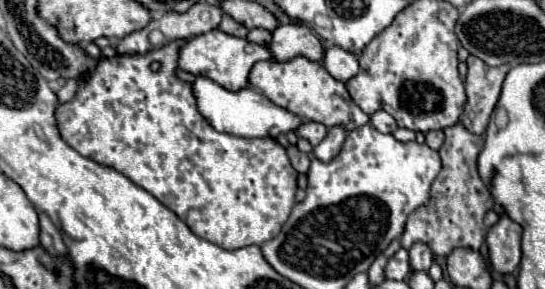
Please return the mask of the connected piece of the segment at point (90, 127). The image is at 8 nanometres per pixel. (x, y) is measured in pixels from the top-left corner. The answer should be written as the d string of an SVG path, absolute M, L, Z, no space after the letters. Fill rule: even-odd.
M180 41L168 43L162 49L150 51L146 55L116 55L112 59L102 57L100 59L100 69L96 69L96 73L92 73L92 77L84 77L84 81L80 81L80 93L76 93L76 97L70 103L58 105L56 109L56 119L58 119L58 127L60 133L64 137L64 141L68 141L80 155L94 159L100 165L112 167L120 173L124 173L128 179L132 179L138 187L146 189L148 193L152 193L162 205L166 205L168 209L172 209L196 235L218 243L224 249L240 249L246 245L262 245L264 241L270 241L272 237L276 237L284 225L284 221L288 219L288 213L292 211L292 205L296 203L296 171L290 165L290 159L286 155L286 149L270 139L246 139L246 137L236 137L236 135L228 135L228 133L218 133L216 129L212 129L212 125L208 125L208 121L204 121L204 117L200 117L198 109L196 109L196 99L192 97L192 87L190 83L184 83L180 79L176 79L176 45L180 45ZM158 61L160 69L152 71L150 65Z

